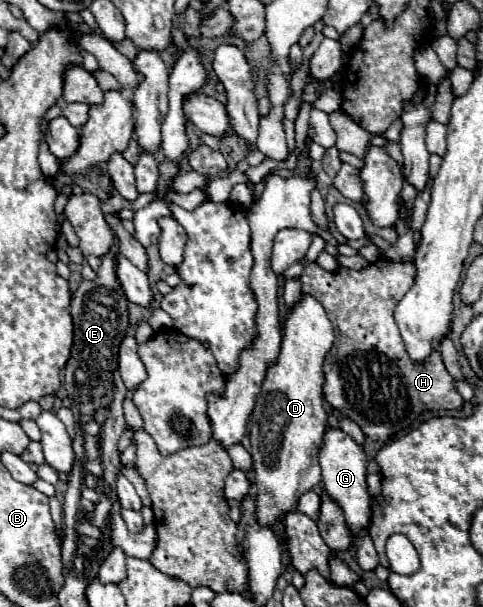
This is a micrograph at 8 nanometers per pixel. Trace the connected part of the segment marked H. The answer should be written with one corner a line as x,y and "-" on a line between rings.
410,258
404,262
376,260
362,270
338,266
334,272
324,270
322,266
318,266
318,262
308,262
304,266
304,272
300,274
302,294
316,296
316,300
320,300
336,334
336,342
324,360
324,398
344,418
356,422
362,432
374,442
388,442
394,434
408,430
424,412
462,410
464,406
464,400
456,390
456,380
444,368
438,344
434,344
432,354
424,362
414,362
404,348
404,340
394,320
394,308
412,288
414,278
416,268

